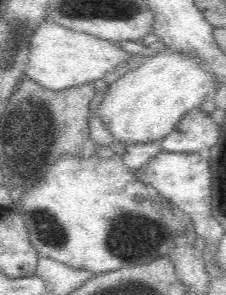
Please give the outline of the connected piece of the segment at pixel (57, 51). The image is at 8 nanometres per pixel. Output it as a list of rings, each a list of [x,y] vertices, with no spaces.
[[[46,20],[32,34],[30,54],[28,54],[28,64],[26,64],[26,78],[36,80],[38,84],[50,90],[64,90],[64,88],[72,88],[78,84],[98,80],[106,72],[110,72],[114,66],[130,58],[130,54],[126,54],[118,44],[120,42],[108,42],[92,34],[82,34],[66,26],[60,26],[52,20]]]

